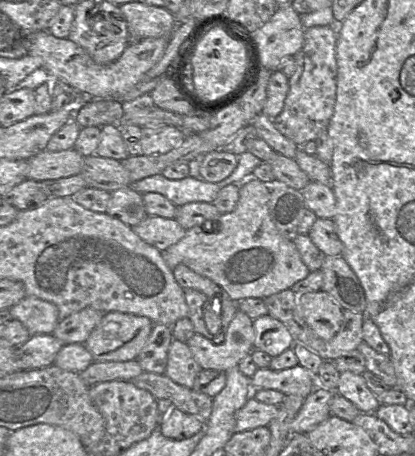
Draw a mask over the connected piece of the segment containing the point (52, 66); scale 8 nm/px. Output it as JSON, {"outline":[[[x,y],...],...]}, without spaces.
{"outline":[[[42,30],[30,35],[28,54],[42,59],[42,67],[51,80],[64,81],[81,95],[90,95],[94,99],[119,100],[119,97],[134,87],[159,61],[168,42],[169,37],[159,37],[129,43],[117,60],[101,65],[96,63],[82,47],[68,38],[57,38],[48,30]]]}

